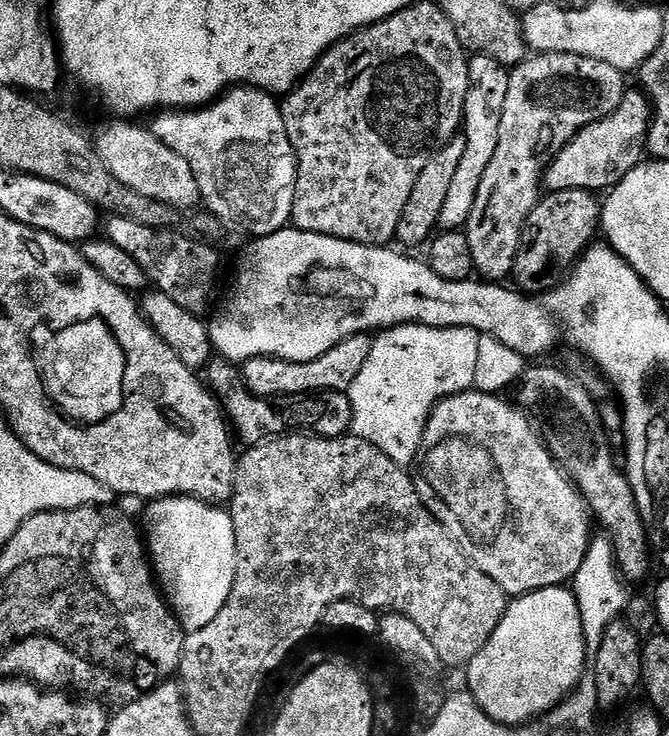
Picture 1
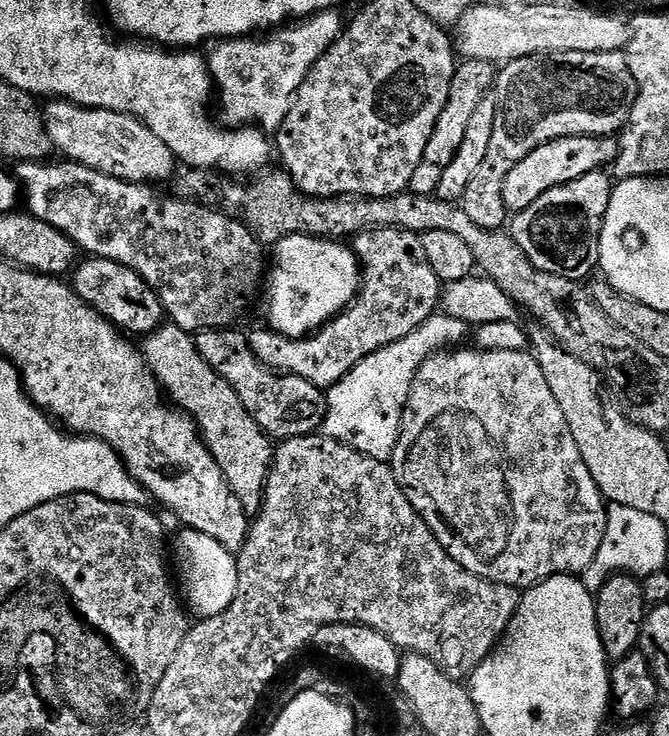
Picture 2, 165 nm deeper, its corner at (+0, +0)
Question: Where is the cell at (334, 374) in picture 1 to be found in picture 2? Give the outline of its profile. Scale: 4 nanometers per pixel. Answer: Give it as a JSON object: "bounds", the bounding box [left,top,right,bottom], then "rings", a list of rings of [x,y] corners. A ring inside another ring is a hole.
{"bounds":[249,230,442,390],"rings":[[[370,230],[355,237],[350,247],[362,269],[359,299],[364,300],[365,316],[349,306],[325,327],[303,338],[284,336],[268,326],[249,331],[250,350],[254,350],[254,358],[258,358],[262,366],[284,376],[306,378],[306,382],[314,382],[314,386],[327,390],[346,378],[358,362],[390,346],[390,342],[406,338],[409,331],[418,330],[422,322],[437,315],[441,307],[442,281],[434,274],[430,262],[426,262],[426,249],[417,233]]]}

